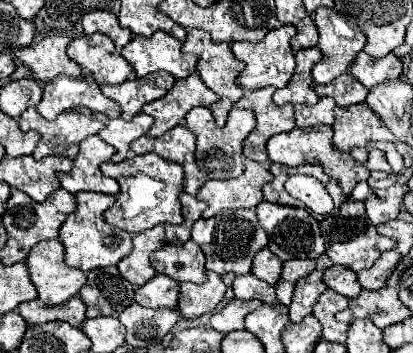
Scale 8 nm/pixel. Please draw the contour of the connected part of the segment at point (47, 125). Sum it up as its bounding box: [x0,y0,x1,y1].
[20,107,100,159]

